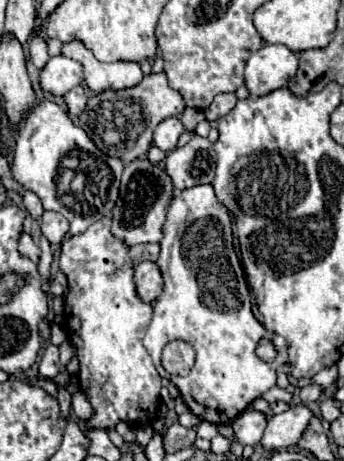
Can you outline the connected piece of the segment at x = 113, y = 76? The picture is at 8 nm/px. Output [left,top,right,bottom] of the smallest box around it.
[60,39,144,93]

